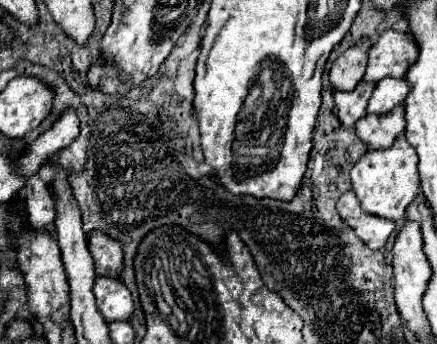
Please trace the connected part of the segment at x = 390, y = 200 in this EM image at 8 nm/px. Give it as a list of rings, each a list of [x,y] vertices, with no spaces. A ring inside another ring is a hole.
[[[400,134],[396,142],[386,150],[368,150],[350,172],[354,186],[352,190],[356,192],[362,208],[374,216],[402,222],[408,204],[420,194],[420,180],[416,166],[418,166],[416,150],[408,144],[404,134]]]

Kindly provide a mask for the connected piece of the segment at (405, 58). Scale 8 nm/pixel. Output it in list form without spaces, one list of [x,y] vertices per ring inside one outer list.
[[[386,30],[380,34],[378,42],[374,42],[370,48],[364,80],[378,82],[386,76],[404,78],[408,68],[414,64],[416,56],[418,56],[418,48],[410,32]]]

